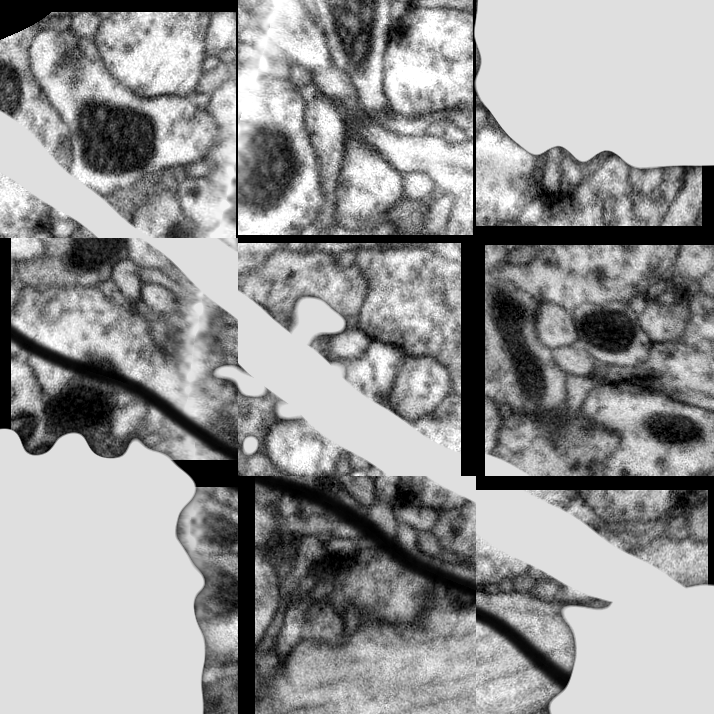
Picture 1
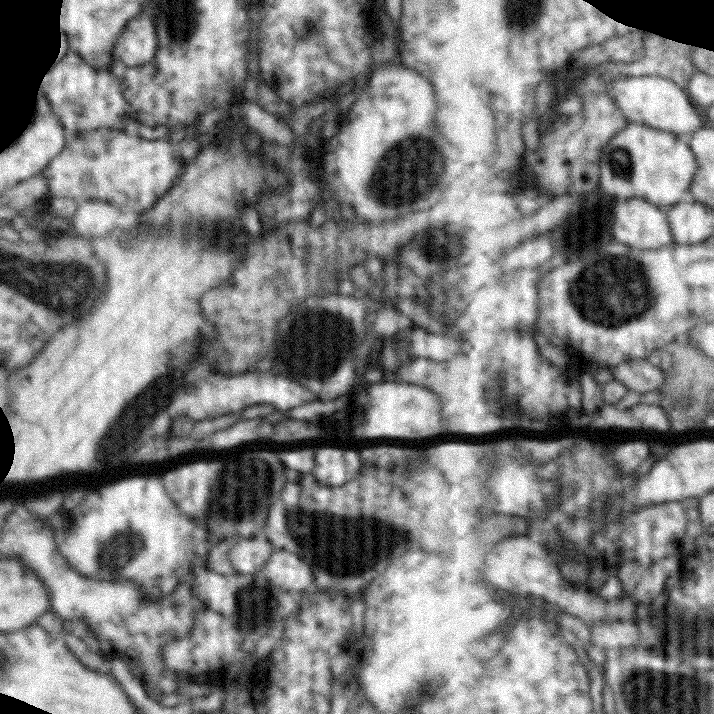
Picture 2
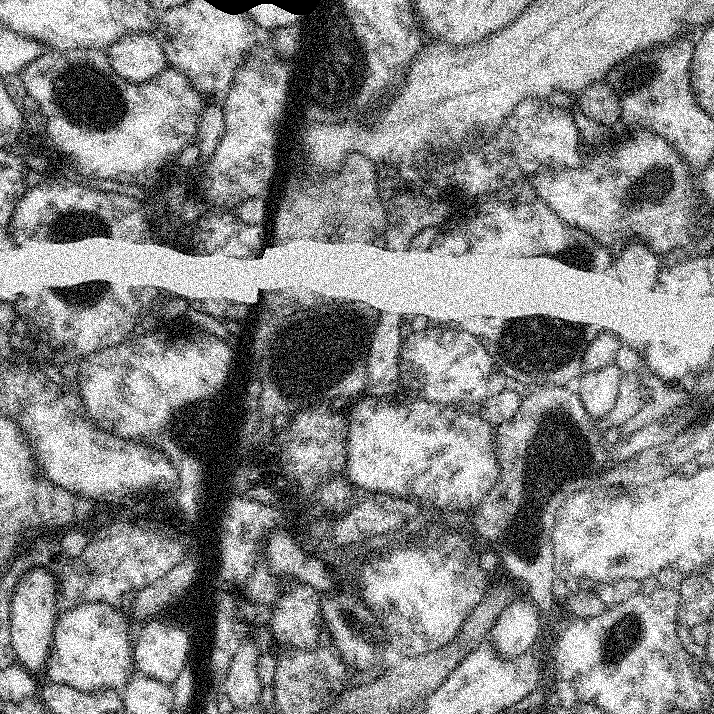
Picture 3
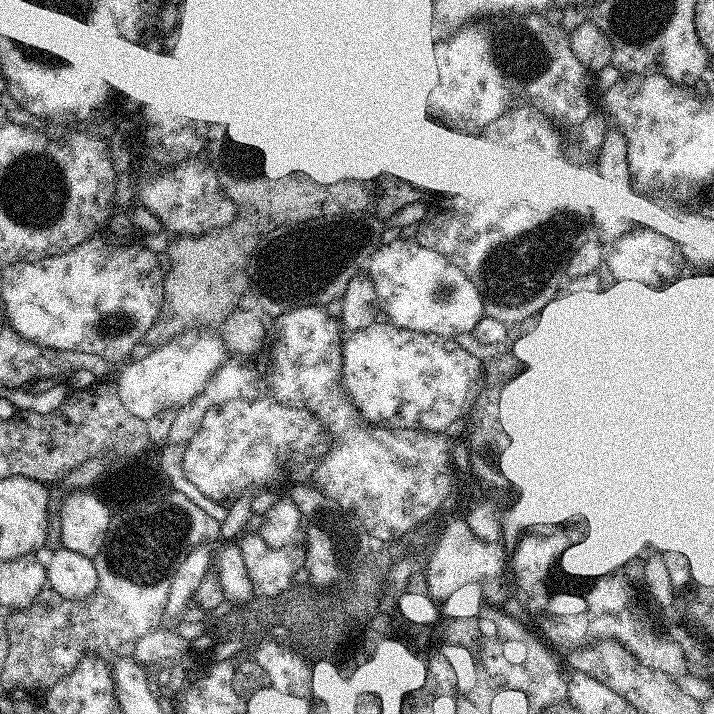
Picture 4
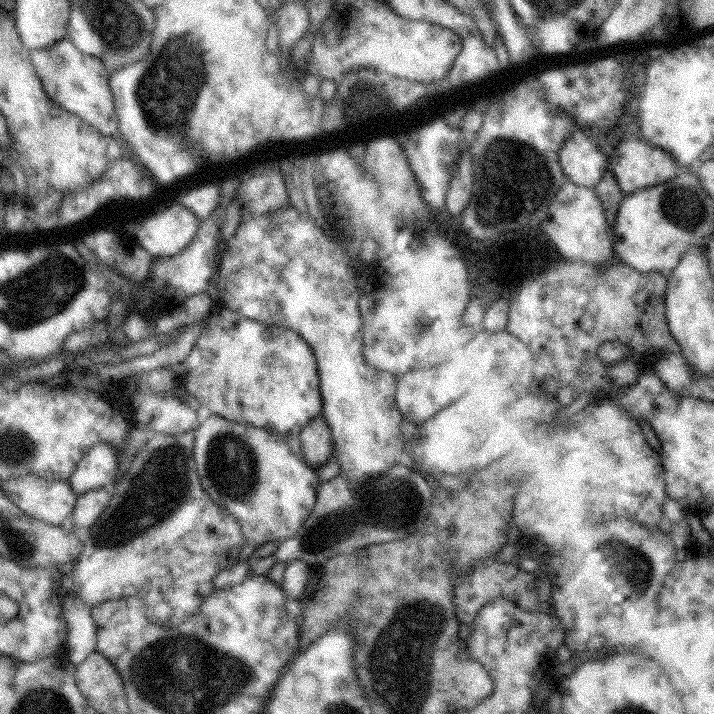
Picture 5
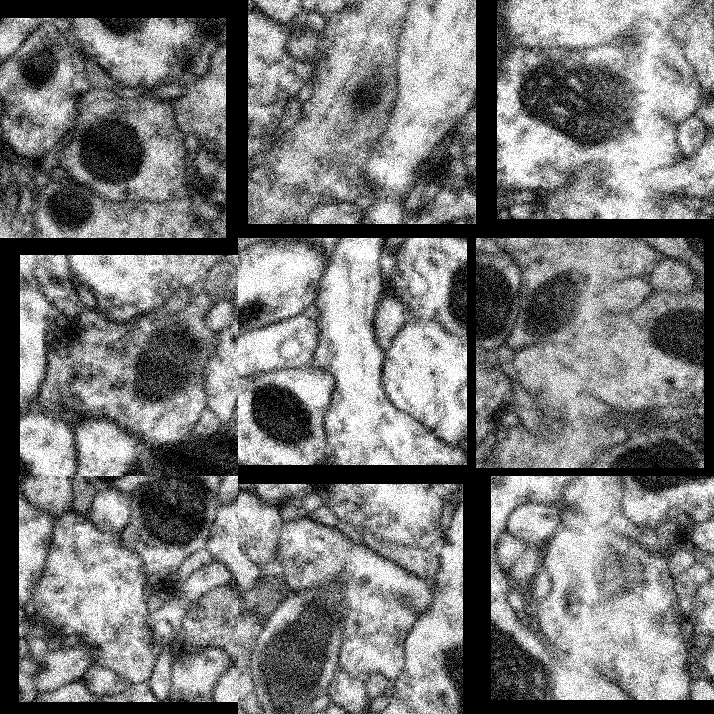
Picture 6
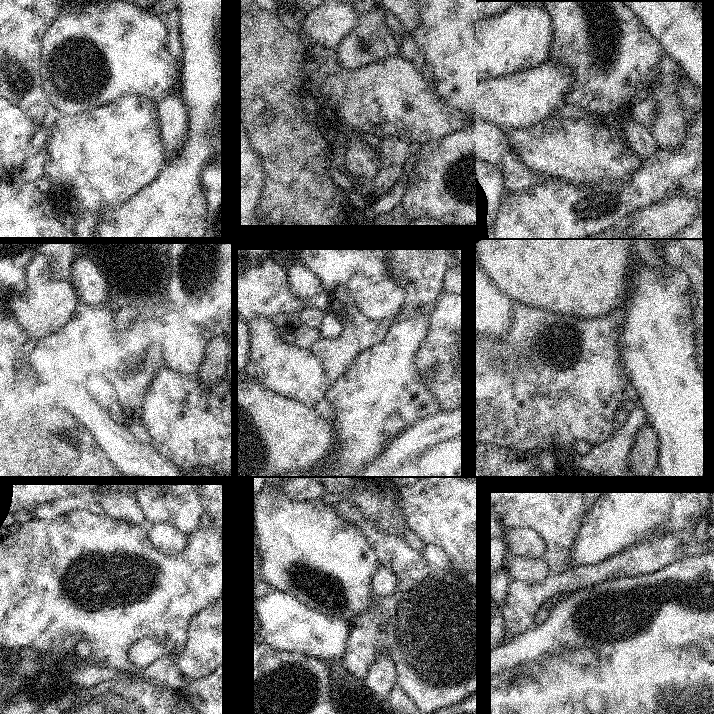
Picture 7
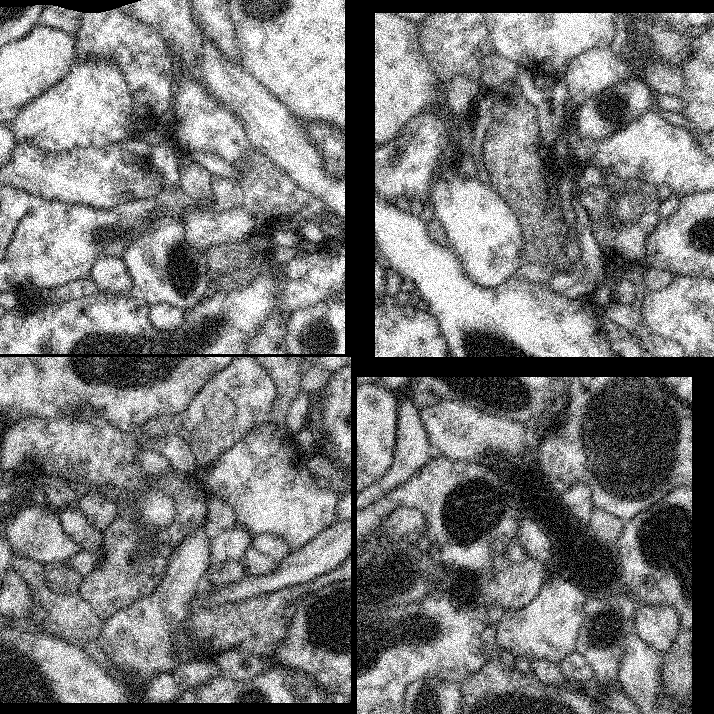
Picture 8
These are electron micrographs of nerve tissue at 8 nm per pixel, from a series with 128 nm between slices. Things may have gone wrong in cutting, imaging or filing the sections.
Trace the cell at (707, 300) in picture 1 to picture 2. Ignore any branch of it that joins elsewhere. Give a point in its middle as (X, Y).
(131, 627)

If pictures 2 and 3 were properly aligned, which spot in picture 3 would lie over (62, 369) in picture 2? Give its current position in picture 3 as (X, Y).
(416, 76)

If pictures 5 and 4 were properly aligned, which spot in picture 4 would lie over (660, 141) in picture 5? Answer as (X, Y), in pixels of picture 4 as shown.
(0, 598)

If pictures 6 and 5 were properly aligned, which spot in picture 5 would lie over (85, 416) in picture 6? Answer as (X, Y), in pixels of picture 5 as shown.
(621, 284)

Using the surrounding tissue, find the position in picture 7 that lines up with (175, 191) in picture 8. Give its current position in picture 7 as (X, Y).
(656, 162)

